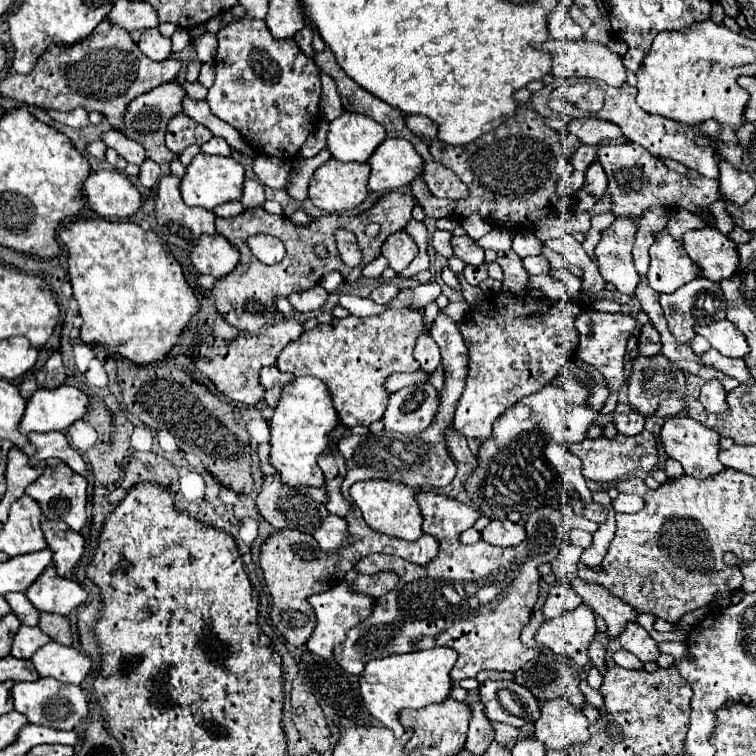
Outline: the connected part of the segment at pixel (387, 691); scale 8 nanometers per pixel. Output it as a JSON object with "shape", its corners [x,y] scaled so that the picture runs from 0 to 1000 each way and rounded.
{"shape":[[[573,857],[557,862],[541,862],[530,868],[512,868],[504,873],[491,873],[483,878],[483,886],[475,897],[475,918],[483,929],[483,937],[512,963],[530,976],[533,963],[528,955],[528,939],[533,937],[560,937],[565,931],[583,929],[597,915],[597,881],[602,878],[602,860],[597,857]]]}

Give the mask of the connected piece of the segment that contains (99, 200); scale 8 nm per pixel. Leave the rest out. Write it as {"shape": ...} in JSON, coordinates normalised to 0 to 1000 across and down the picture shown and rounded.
{"shape":[[[155,225],[120,228],[110,241],[110,262],[123,280],[144,291],[171,288],[187,272],[184,251]]]}

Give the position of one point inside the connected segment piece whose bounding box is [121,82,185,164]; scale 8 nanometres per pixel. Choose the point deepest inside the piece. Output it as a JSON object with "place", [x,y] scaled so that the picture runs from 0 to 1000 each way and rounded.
{"place":[193,156]}

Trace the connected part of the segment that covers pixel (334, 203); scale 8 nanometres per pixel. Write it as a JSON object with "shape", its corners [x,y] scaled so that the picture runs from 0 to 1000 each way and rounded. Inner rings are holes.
{"shape":[[[435,209],[409,238],[409,265],[430,280],[454,280],[485,262],[488,217],[467,217]]]}

